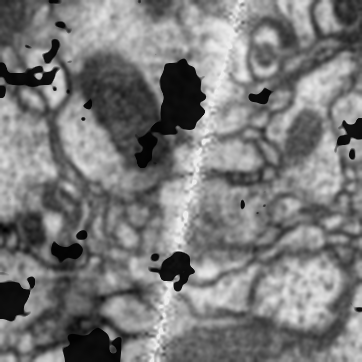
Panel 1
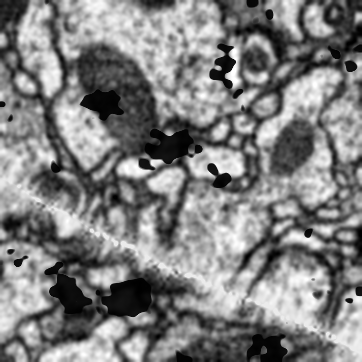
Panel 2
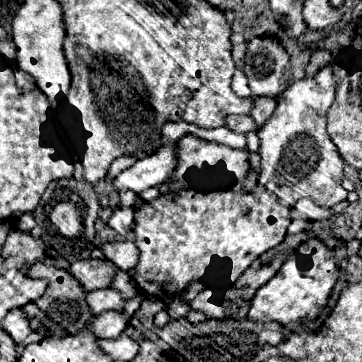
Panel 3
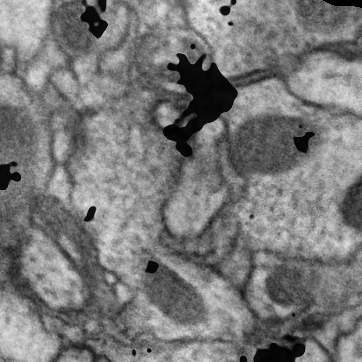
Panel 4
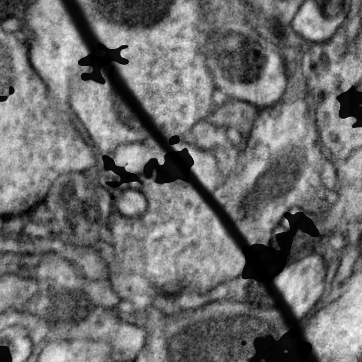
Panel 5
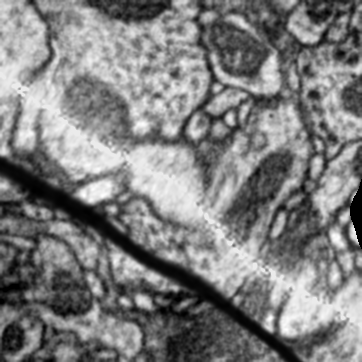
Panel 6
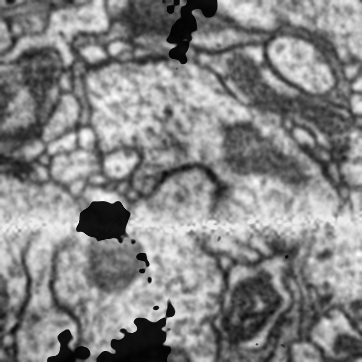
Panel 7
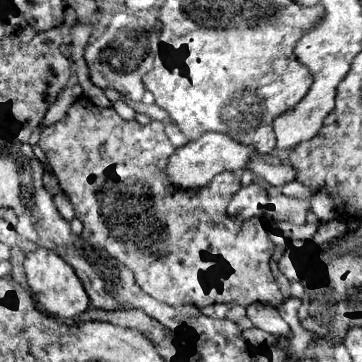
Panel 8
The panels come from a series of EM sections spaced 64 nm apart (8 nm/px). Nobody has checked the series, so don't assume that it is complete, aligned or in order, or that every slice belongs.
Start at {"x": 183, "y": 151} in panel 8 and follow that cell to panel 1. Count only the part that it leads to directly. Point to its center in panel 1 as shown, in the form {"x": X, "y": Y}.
{"x": 236, "y": 155}

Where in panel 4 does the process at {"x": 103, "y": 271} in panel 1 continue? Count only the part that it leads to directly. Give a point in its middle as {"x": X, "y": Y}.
{"x": 117, "y": 60}

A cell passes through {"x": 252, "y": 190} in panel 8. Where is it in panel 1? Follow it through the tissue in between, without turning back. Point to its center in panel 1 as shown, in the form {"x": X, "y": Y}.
{"x": 126, "y": 236}

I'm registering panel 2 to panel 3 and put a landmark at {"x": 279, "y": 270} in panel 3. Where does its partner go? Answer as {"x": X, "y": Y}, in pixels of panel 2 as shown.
{"x": 273, "y": 268}

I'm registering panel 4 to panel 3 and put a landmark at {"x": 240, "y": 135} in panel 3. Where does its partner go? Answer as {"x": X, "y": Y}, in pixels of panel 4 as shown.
{"x": 211, "y": 248}

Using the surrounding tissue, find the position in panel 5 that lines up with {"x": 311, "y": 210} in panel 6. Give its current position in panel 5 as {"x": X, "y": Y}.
{"x": 329, "y": 214}

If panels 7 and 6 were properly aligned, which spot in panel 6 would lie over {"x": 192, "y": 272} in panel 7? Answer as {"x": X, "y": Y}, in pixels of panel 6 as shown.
{"x": 176, "y": 90}

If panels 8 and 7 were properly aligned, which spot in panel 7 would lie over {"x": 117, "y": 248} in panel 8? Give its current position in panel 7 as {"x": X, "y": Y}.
{"x": 244, "y": 109}

